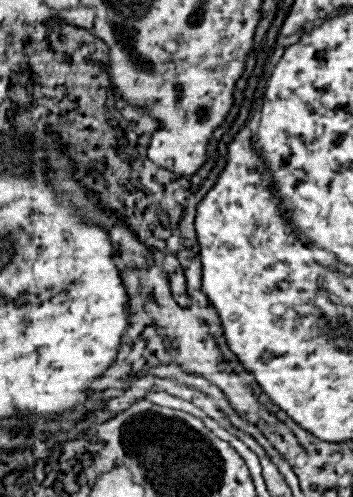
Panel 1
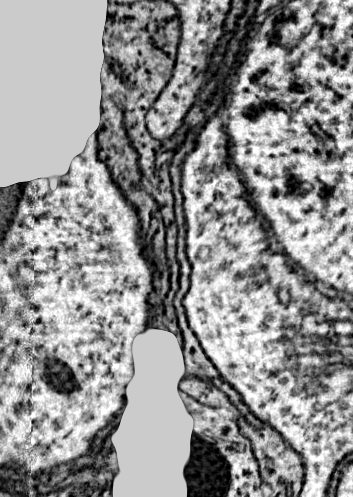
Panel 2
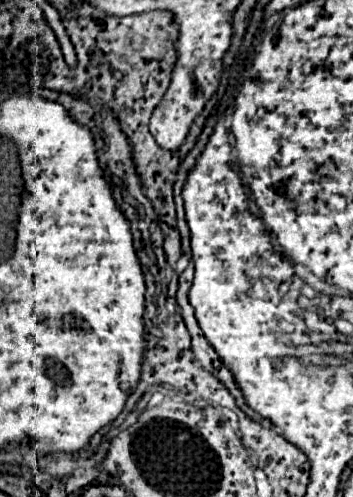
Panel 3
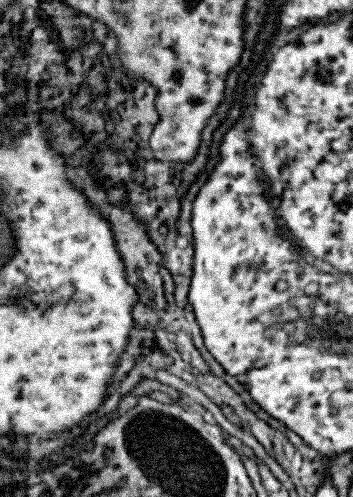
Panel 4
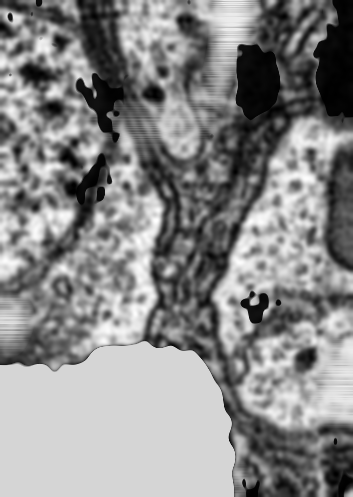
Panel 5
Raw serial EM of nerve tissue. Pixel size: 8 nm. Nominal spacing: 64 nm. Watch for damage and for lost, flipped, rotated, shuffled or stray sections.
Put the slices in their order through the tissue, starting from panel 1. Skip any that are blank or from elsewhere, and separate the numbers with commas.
1, 4, 5, 3, 2

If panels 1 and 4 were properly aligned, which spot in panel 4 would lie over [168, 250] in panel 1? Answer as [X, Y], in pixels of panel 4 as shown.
[164, 250]

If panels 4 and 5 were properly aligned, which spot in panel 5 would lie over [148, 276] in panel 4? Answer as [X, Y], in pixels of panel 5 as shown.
[204, 276]

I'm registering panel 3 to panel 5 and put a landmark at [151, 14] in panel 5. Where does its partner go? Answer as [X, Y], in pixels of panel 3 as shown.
[201, 17]

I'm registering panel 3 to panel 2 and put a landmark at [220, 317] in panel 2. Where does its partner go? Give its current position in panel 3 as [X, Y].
[224, 311]

